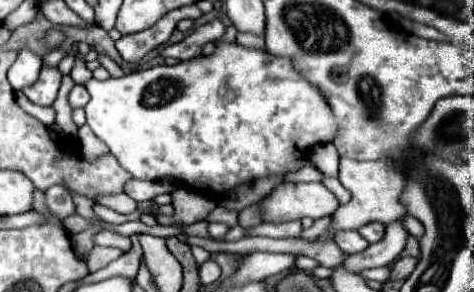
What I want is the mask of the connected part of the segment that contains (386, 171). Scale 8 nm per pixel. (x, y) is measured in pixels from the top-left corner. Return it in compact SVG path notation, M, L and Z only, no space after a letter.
M340 158L340 176L338 178L340 178L342 186L352 192L352 200L348 204L340 206L332 214L332 224L316 240L320 240L320 242L334 240L334 234L338 234L340 230L358 230L360 226L364 226L368 222L388 224L388 222L394 222L406 214L406 208L400 204L400 192L404 190L406 180L404 180L402 170L396 162L390 162L390 160L386 160L386 162L384 160L356 162L356 160Z

